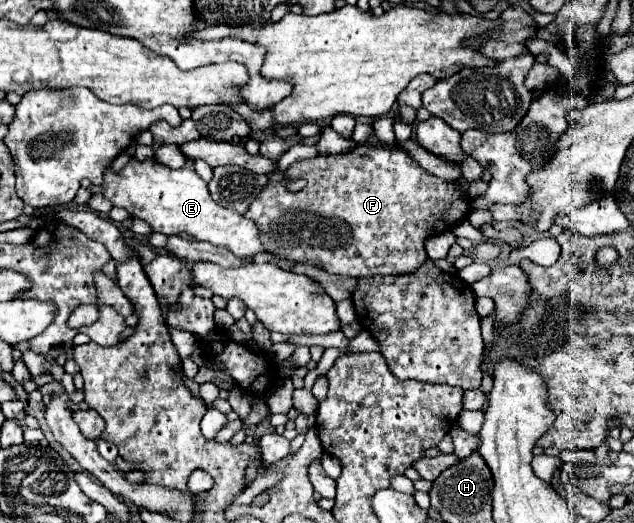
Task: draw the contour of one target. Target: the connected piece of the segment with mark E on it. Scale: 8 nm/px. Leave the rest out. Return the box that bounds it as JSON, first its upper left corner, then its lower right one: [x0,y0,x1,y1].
[104,158,300,268]

